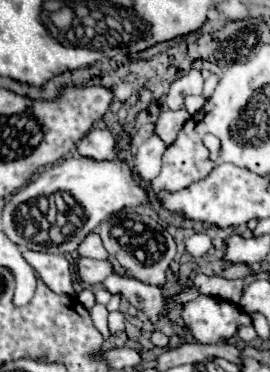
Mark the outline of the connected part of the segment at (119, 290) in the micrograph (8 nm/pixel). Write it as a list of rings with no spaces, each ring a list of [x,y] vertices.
[[[110,274],[102,282],[102,286],[112,294],[126,296],[126,300],[134,304],[140,312],[144,312],[152,324],[158,324],[160,318],[168,314],[170,304],[186,304],[188,300],[196,300],[196,296],[200,296],[194,286],[186,286],[178,294],[166,296],[156,286],[150,286],[132,278],[120,278],[116,274]]]

